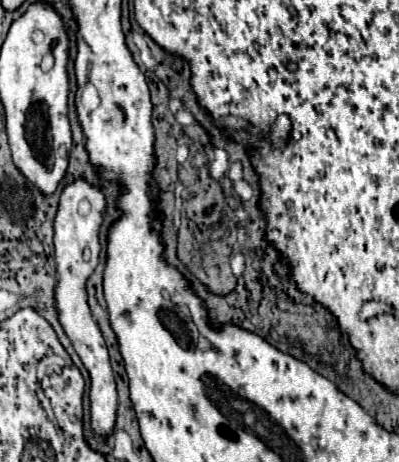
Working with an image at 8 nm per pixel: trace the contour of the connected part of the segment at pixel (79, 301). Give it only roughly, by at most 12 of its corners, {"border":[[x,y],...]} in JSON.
{"border":[[77,177],[53,237],[59,321],[91,377],[91,429],[115,429],[117,391],[85,281],[107,199]]}

